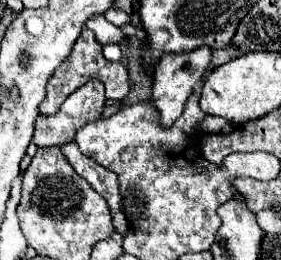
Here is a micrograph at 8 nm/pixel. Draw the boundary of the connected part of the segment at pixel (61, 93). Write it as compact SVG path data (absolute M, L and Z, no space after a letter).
M84 28L82 34L78 36L76 44L72 46L72 52L68 54L68 58L64 60L64 64L60 64L54 74L50 76L48 84L46 84L46 98L44 102L40 102L38 106L38 112L44 114L44 116L52 116L54 112L58 112L60 104L80 86L84 86L88 80L100 80L104 84L104 90L106 90L106 98L112 98L112 100L122 100L126 94L128 94L128 70L120 64L120 62L110 62L104 58L102 54L102 44L96 40L94 32Z

